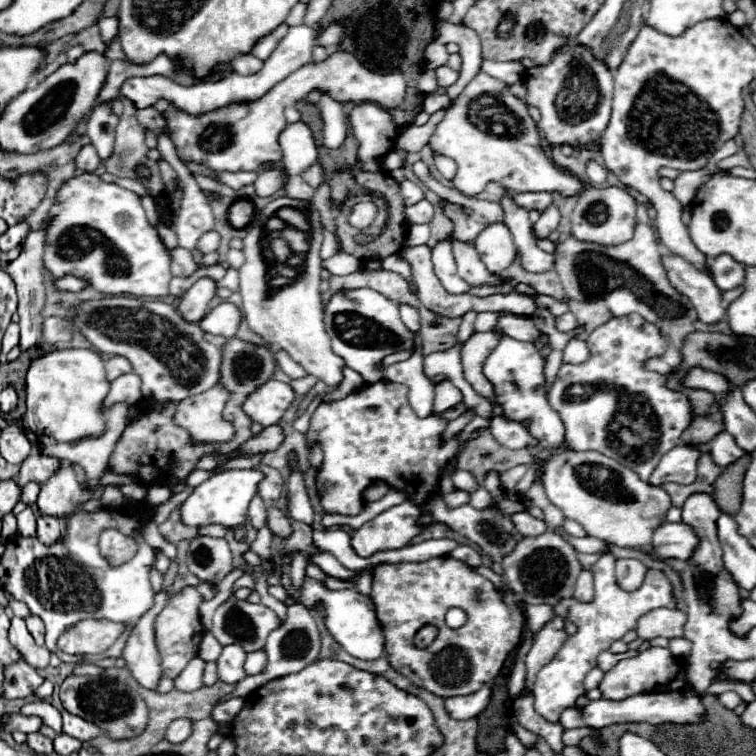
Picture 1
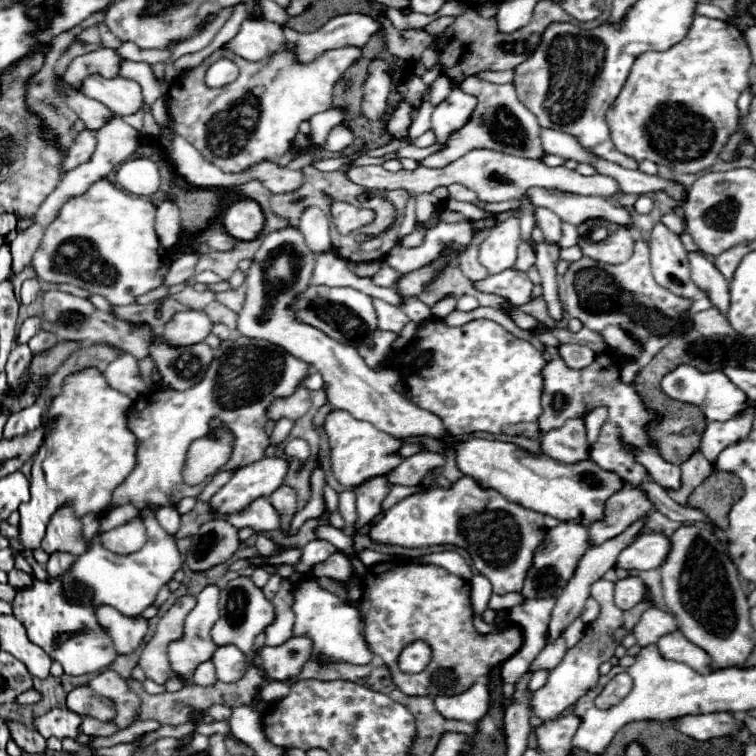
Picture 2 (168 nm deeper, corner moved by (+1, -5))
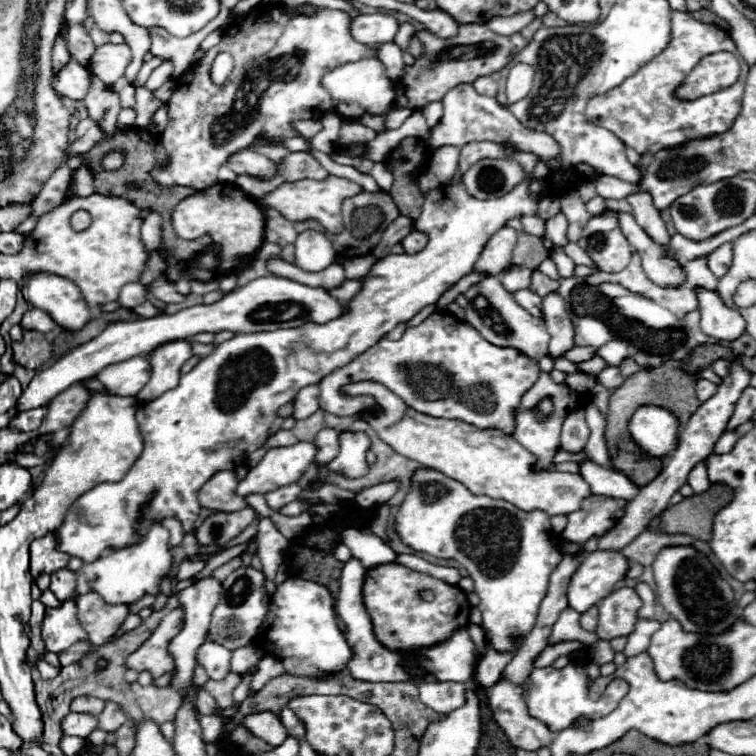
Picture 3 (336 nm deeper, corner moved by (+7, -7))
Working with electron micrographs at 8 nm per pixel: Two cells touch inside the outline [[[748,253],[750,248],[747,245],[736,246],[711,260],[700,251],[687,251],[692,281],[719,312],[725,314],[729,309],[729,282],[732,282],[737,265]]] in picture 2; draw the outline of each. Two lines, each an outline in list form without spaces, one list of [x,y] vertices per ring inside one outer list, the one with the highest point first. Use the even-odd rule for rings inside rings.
[[[747,245],[736,246],[736,248],[729,248],[726,252],[715,256],[712,261],[716,269],[724,275],[726,281],[732,282],[737,265],[748,253],[750,253],[750,248]]]
[[[687,251],[691,266],[691,278],[697,288],[708,296],[719,312],[727,313],[730,295],[729,282],[724,275],[716,269],[713,261],[700,251]]]

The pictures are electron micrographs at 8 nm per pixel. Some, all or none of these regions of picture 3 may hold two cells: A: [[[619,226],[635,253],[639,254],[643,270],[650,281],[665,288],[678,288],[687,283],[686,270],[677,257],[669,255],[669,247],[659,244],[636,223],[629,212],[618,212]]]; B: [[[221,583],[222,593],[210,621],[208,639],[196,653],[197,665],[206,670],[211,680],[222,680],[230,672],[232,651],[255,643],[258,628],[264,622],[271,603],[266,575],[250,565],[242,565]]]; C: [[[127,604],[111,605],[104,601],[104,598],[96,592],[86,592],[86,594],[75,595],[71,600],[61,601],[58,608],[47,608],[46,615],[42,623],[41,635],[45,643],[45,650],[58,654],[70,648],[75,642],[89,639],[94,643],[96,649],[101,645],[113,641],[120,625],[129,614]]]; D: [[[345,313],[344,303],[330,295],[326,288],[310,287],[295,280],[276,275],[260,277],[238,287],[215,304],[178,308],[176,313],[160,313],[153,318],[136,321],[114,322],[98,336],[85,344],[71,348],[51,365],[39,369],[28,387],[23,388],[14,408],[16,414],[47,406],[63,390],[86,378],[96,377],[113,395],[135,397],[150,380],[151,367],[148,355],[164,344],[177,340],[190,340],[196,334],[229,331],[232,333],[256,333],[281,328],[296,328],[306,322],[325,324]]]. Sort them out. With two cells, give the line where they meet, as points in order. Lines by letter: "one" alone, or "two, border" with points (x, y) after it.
A: one
B: two, border (208, 638), (221, 643), (231, 651)
C: two, border (74, 598), (77, 619), (88, 638)
D: two, border (146, 357), (136, 355), (122, 361), (110, 363), (96, 376)

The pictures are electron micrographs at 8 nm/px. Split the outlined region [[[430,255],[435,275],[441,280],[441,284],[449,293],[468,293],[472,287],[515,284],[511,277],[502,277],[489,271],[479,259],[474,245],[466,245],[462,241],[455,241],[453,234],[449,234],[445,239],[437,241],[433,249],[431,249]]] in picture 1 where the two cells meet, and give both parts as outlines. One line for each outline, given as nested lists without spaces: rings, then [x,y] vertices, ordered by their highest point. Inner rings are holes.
[[[449,234],[445,239],[435,243],[435,246],[430,251],[434,272],[449,293],[468,293],[472,288],[458,274],[453,246],[455,246],[453,234]]]
[[[455,241],[453,246],[458,274],[472,287],[501,286],[515,284],[511,277],[495,274],[481,262],[474,245],[466,245],[462,241]]]

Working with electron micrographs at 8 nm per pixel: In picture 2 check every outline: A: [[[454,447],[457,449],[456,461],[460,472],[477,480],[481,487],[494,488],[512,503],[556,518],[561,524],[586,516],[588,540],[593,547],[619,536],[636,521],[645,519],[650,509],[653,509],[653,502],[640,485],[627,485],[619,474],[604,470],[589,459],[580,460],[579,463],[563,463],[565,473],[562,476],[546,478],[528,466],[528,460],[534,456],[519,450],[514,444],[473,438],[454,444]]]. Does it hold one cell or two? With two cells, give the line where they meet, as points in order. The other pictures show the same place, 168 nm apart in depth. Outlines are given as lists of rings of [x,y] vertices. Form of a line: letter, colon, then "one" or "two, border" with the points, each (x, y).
A: two, border (626, 485), (616, 491), (605, 502), (603, 515), (588, 527)

